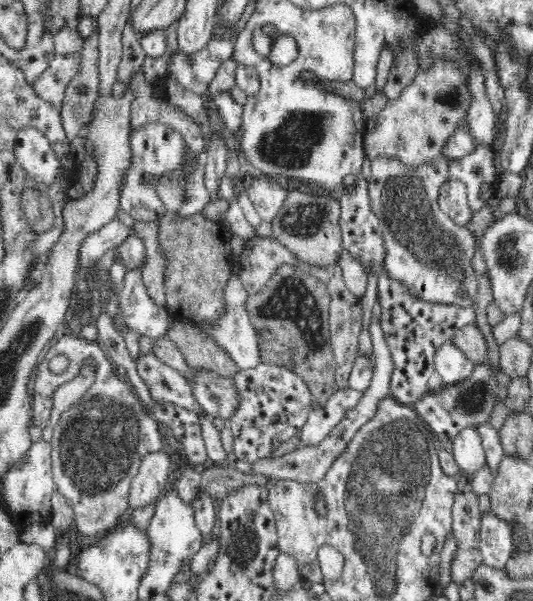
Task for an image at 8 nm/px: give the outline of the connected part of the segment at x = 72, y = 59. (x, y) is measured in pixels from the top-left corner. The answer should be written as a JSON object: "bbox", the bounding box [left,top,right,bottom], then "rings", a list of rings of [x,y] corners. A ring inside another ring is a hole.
{"bbox":[32,52,80,121],"rings":[[[80,52],[68,53],[66,56],[56,55],[44,74],[36,78],[36,81],[32,81],[34,92],[60,111],[60,121],[65,87],[79,73],[80,63]]]}

